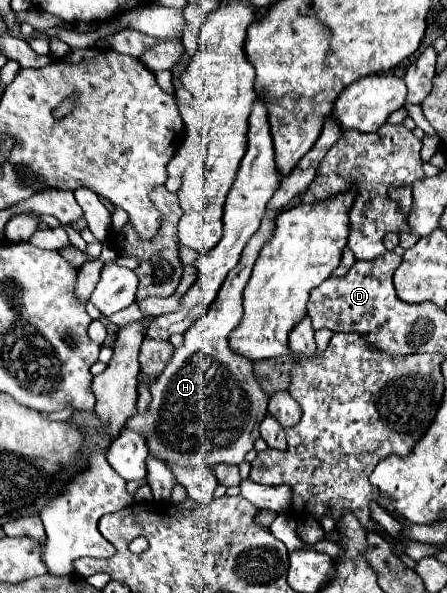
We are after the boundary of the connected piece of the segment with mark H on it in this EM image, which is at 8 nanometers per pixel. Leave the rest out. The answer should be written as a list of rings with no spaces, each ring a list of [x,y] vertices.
[[[325,120],[315,148],[299,160],[291,176],[279,182],[279,192],[275,192],[271,204],[267,204],[263,224],[247,242],[239,264],[227,274],[215,302],[193,324],[193,328],[185,332],[185,344],[173,352],[163,374],[149,384],[149,392],[153,396],[149,410],[129,418],[127,426],[147,438],[149,452],[155,458],[183,466],[213,466],[219,462],[241,464],[259,438],[259,424],[263,416],[267,416],[269,396],[261,390],[253,374],[253,366],[229,348],[229,332],[239,326],[243,318],[243,288],[263,244],[271,238],[271,232],[275,232],[275,216],[279,216],[285,208],[291,208],[293,200],[307,190],[315,178],[317,166],[339,136],[341,128],[333,120]]]

